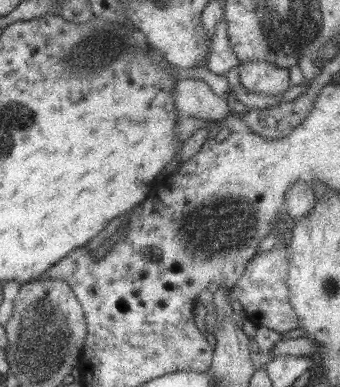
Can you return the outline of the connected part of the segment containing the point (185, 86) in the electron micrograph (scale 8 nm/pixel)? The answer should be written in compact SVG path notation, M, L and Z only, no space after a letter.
M176 80L172 96L180 116L200 118L214 123L235 115L234 111L230 110L227 98L214 94L211 87L201 80Z

